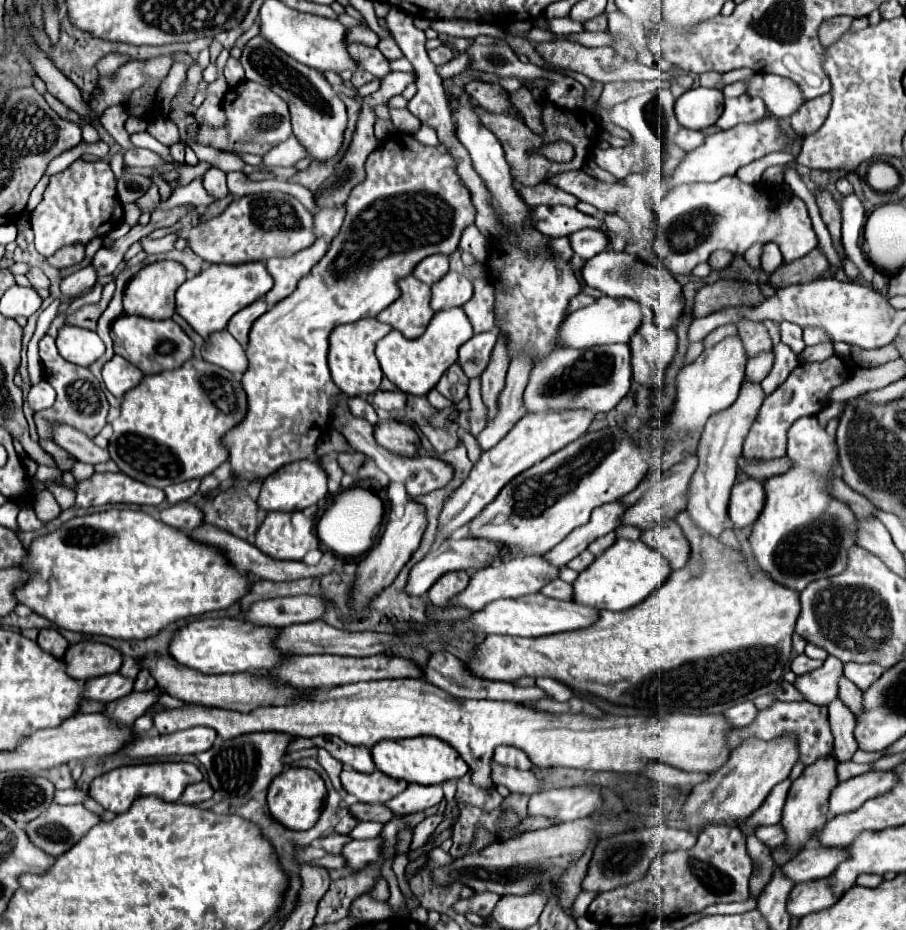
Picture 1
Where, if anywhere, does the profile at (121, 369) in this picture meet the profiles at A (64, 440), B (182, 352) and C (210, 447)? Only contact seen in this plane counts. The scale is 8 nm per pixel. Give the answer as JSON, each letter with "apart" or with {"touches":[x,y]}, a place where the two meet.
{"A":"apart","B":{"touches":[130,362]},"C":{"touches":[132,387]}}

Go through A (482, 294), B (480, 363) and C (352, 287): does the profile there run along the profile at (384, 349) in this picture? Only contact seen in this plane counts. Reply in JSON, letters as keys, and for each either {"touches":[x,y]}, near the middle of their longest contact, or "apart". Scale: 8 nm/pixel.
{"A":{"touches":[468,319]},"B":{"touches":[460,346]},"C":"apart"}

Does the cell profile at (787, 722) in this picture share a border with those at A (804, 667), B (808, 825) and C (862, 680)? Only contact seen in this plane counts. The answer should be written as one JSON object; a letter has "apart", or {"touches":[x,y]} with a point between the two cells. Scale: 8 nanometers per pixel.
{"A":"apart","B":{"touches":[818,758]},"C":"apart"}

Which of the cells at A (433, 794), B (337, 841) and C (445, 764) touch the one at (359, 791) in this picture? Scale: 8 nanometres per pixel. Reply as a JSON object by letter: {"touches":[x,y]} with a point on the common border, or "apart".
{"A":{"touches":[397,794]},"B":"apart","C":{"touches":[391,776]}}

